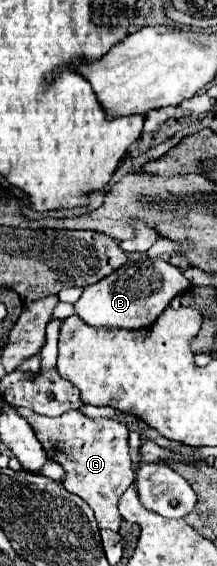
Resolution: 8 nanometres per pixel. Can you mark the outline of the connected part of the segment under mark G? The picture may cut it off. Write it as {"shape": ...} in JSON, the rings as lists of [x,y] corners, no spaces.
{"shape":[[[17,408],[17,412],[33,428],[37,440],[45,448],[47,458],[59,462],[67,470],[63,486],[69,492],[81,496],[93,508],[99,528],[119,530],[121,514],[117,510],[117,500],[127,488],[135,484],[135,470],[127,444],[129,428],[113,418],[91,420],[79,410],[69,410],[57,418],[35,414],[27,408]]]}

